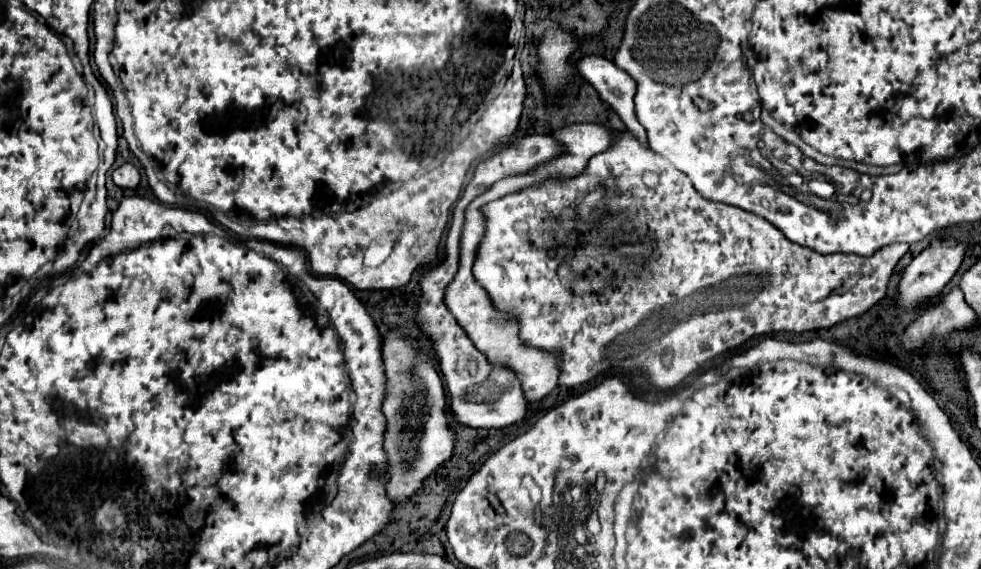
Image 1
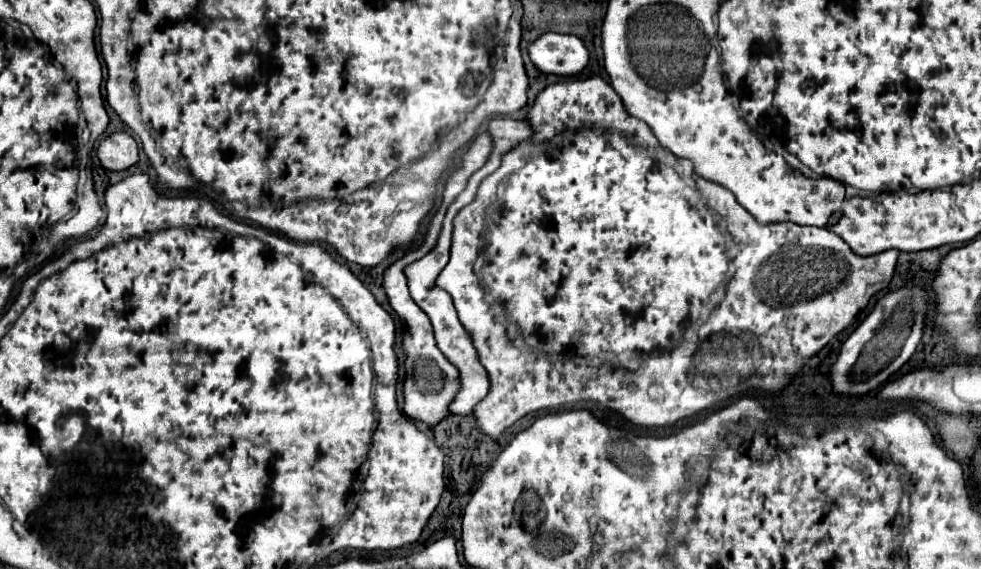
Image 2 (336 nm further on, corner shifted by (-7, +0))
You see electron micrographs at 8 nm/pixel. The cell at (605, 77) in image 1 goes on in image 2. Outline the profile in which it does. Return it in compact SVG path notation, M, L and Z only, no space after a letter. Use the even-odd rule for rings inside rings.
M545 33L529 45L529 57L541 73L575 77L589 65L589 51L575 35Z

